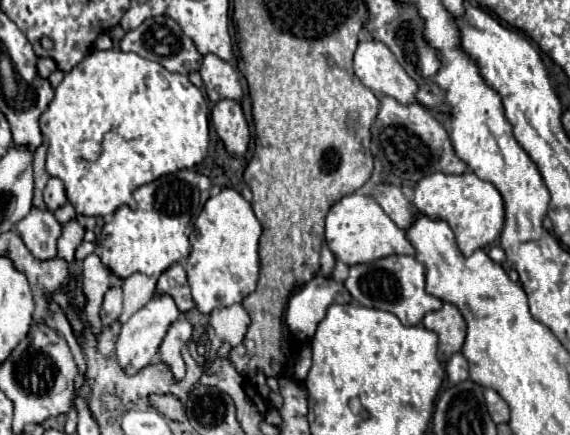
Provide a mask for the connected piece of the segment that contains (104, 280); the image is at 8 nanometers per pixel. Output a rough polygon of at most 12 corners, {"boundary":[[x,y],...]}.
{"boundary":[[97,253],[83,261],[85,315],[93,335],[101,337],[99,309],[111,275]]}

